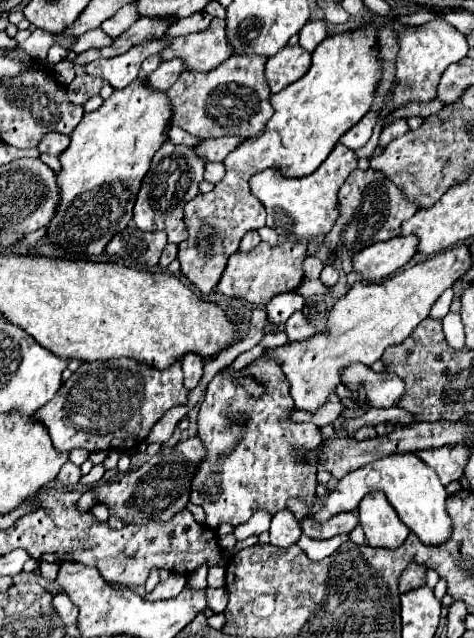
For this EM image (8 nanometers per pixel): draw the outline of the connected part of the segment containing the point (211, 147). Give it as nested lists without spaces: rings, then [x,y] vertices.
[[[223,136],[223,138],[211,138],[203,140],[201,144],[195,146],[199,156],[207,156],[209,162],[223,162],[225,156],[235,150],[243,142],[241,136]]]

